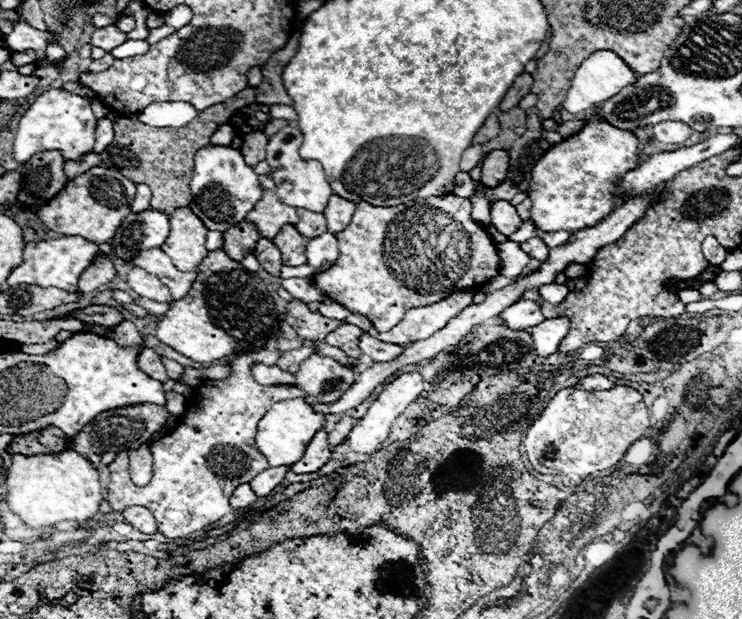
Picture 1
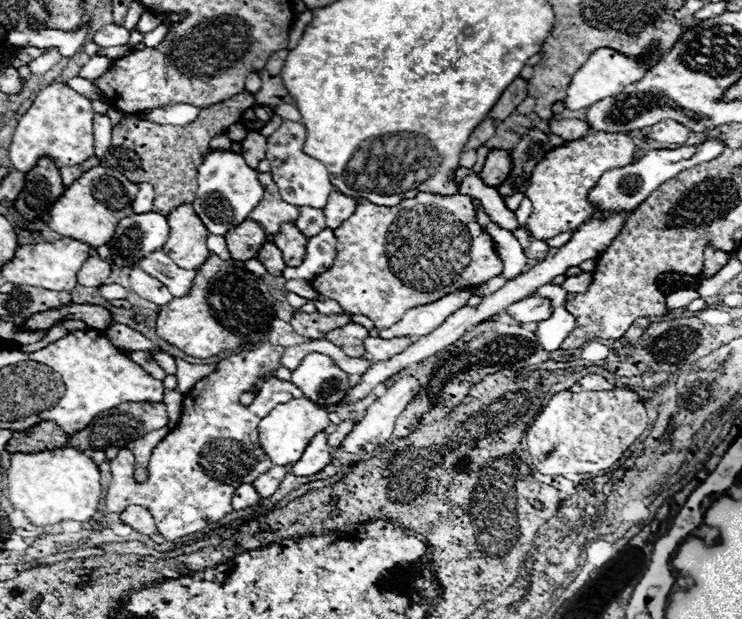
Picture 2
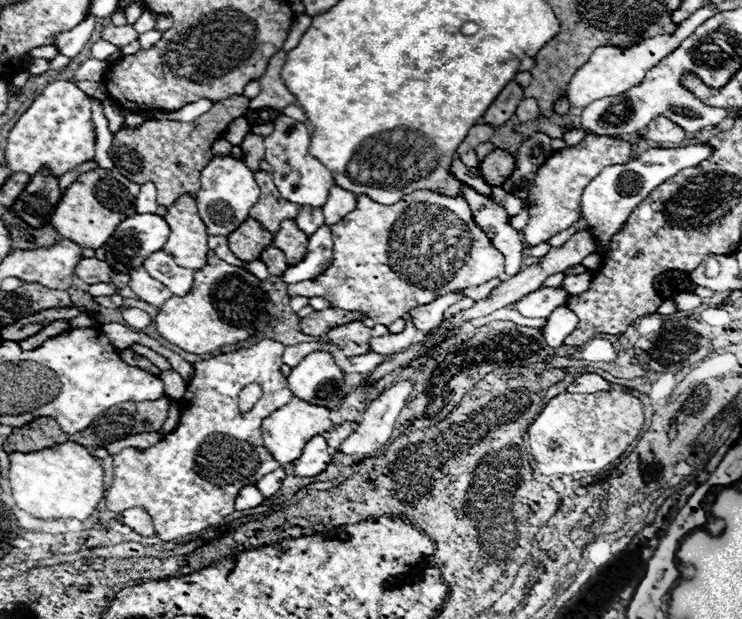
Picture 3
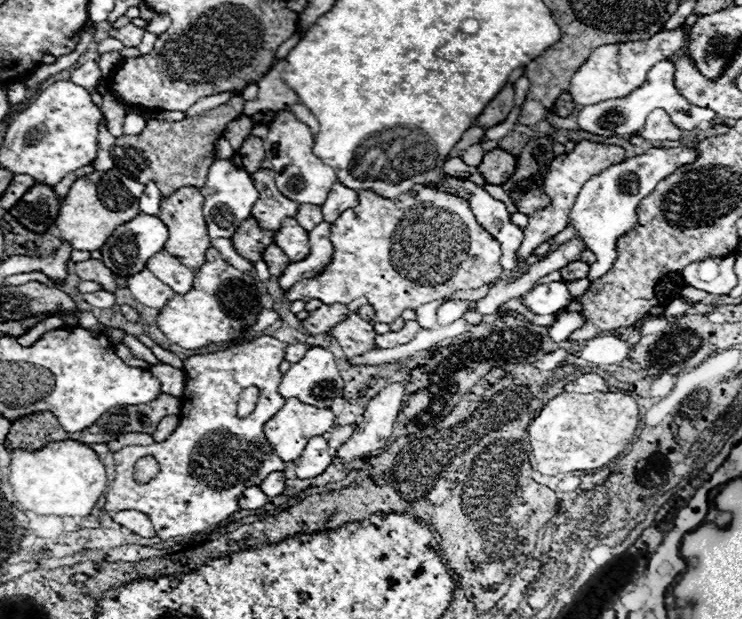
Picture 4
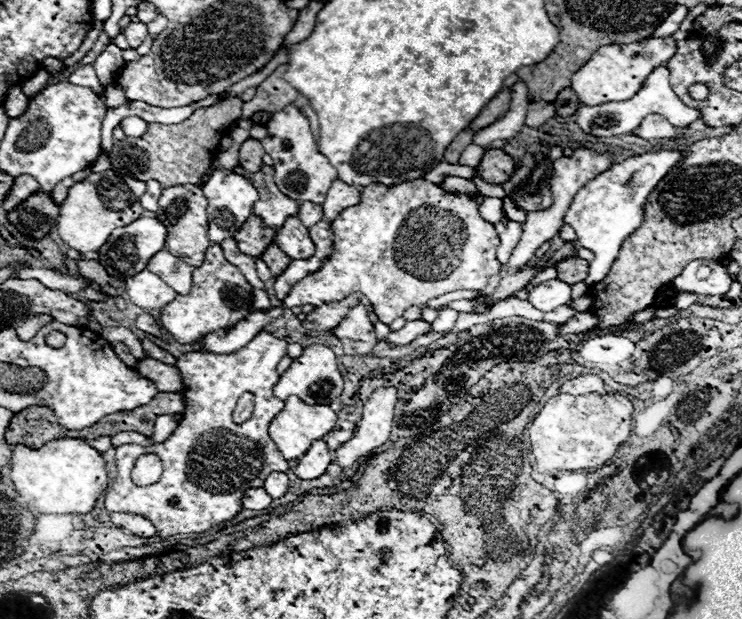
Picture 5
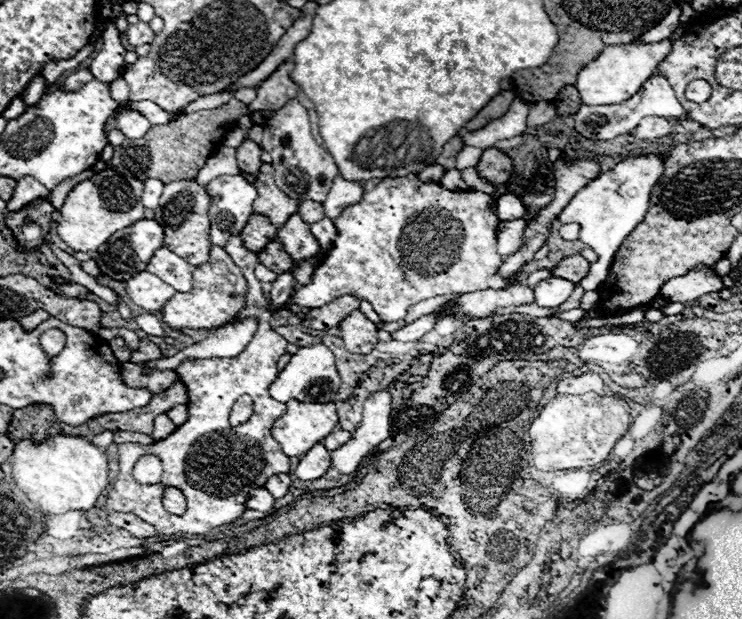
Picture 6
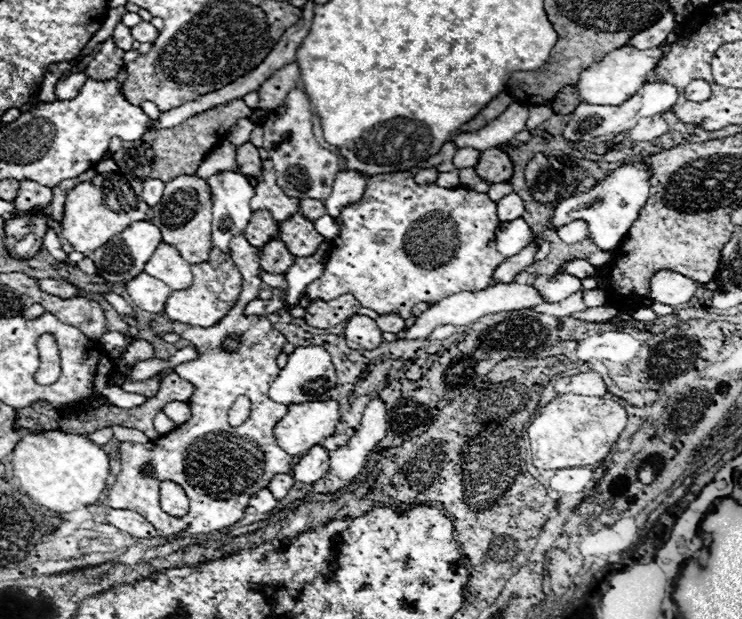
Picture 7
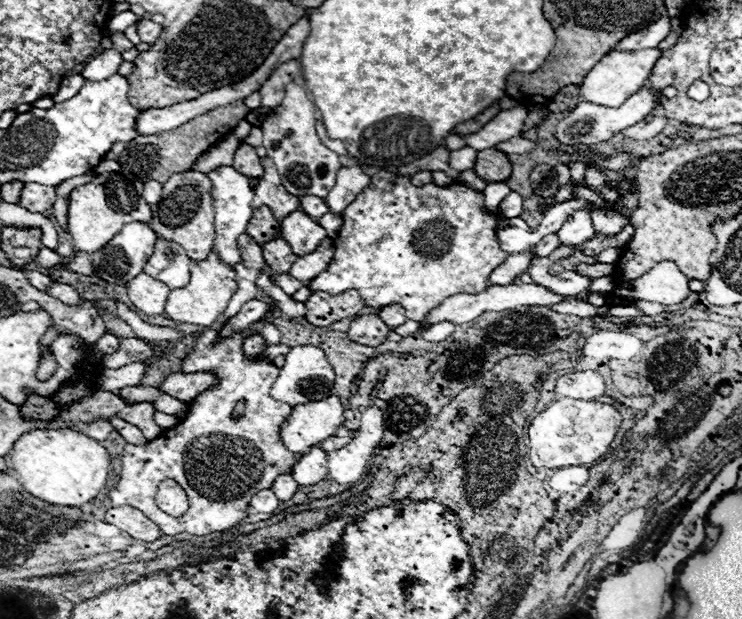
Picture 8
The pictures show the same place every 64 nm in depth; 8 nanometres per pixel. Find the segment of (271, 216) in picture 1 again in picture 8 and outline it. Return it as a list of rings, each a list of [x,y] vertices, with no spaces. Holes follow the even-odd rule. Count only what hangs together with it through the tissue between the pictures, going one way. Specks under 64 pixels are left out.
[[[262,158],[262,166],[264,166],[264,176],[258,180],[258,186],[254,190],[256,194],[252,200],[252,208],[268,206],[276,220],[284,220],[288,214],[300,208],[298,198],[284,190],[276,166],[272,164],[270,158]]]

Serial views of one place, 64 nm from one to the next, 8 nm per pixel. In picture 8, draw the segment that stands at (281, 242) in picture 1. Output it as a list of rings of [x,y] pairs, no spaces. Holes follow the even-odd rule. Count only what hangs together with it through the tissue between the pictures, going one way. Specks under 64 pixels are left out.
[[[296,210],[292,216],[288,216],[288,220],[282,220],[280,232],[297,256],[311,253],[326,238],[324,228],[302,210]]]

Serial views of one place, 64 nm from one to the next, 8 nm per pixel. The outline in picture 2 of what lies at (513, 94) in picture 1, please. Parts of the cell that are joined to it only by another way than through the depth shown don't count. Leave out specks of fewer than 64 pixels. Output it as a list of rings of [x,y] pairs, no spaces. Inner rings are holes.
[[[516,78],[500,96],[500,100],[496,102],[496,106],[490,110],[490,118],[494,120],[504,120],[510,116],[510,112],[528,96],[528,80],[524,78]]]

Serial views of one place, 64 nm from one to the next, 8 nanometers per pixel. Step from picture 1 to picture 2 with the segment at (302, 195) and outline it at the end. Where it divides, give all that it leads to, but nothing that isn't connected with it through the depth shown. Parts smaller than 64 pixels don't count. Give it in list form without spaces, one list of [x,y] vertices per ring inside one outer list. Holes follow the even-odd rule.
[[[284,120],[280,128],[268,136],[268,150],[266,150],[266,160],[270,162],[272,178],[280,190],[280,196],[284,202],[294,204],[294,206],[310,206],[310,208],[324,208],[328,202],[330,192],[334,186],[328,180],[328,170],[320,160],[314,160],[302,152],[306,140],[306,128],[300,122],[290,122]]]

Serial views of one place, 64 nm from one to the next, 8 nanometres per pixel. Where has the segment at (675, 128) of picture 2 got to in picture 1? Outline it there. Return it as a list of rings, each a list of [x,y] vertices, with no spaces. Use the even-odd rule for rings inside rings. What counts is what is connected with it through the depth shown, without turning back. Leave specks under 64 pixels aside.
[[[666,120],[666,122],[654,124],[652,132],[654,132],[654,140],[658,140],[662,144],[680,144],[680,142],[688,140],[694,130],[684,122]]]

